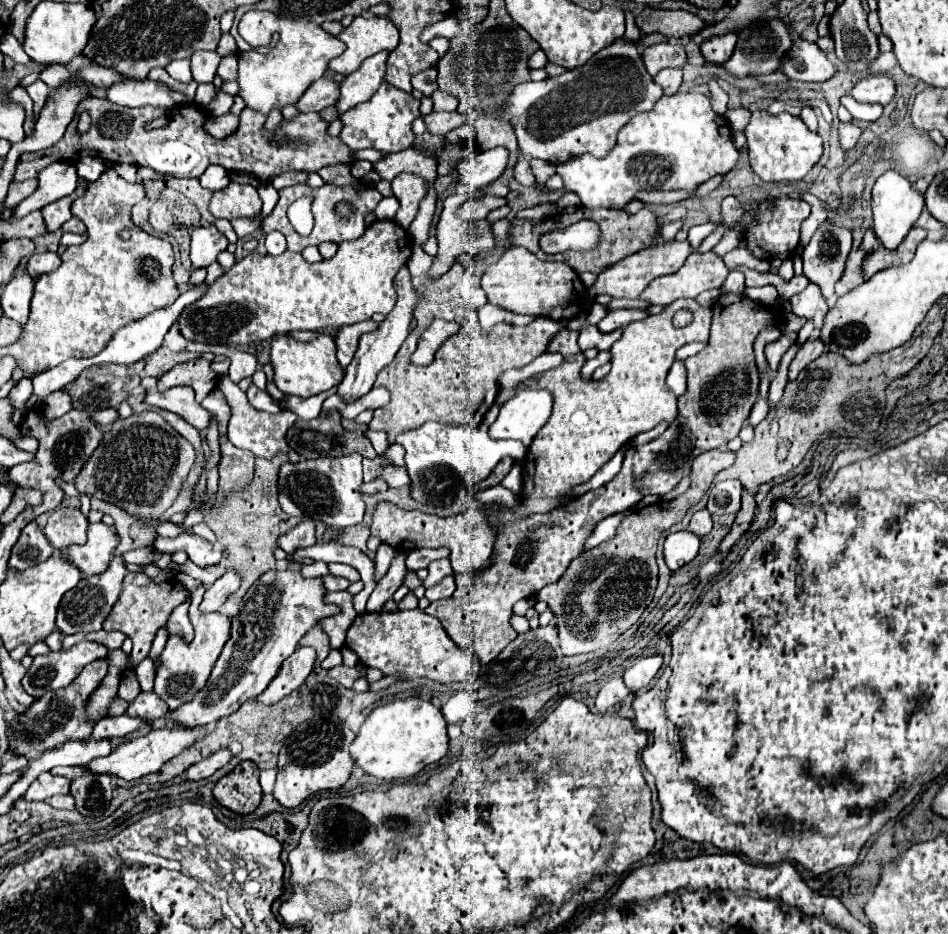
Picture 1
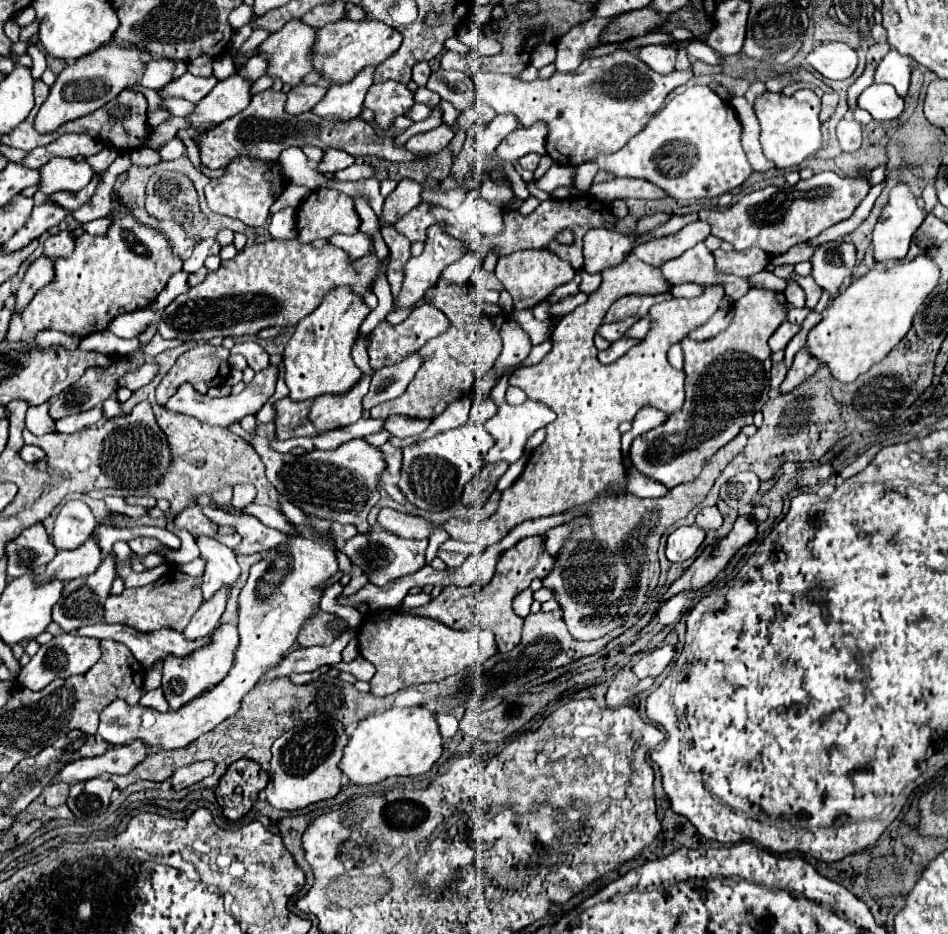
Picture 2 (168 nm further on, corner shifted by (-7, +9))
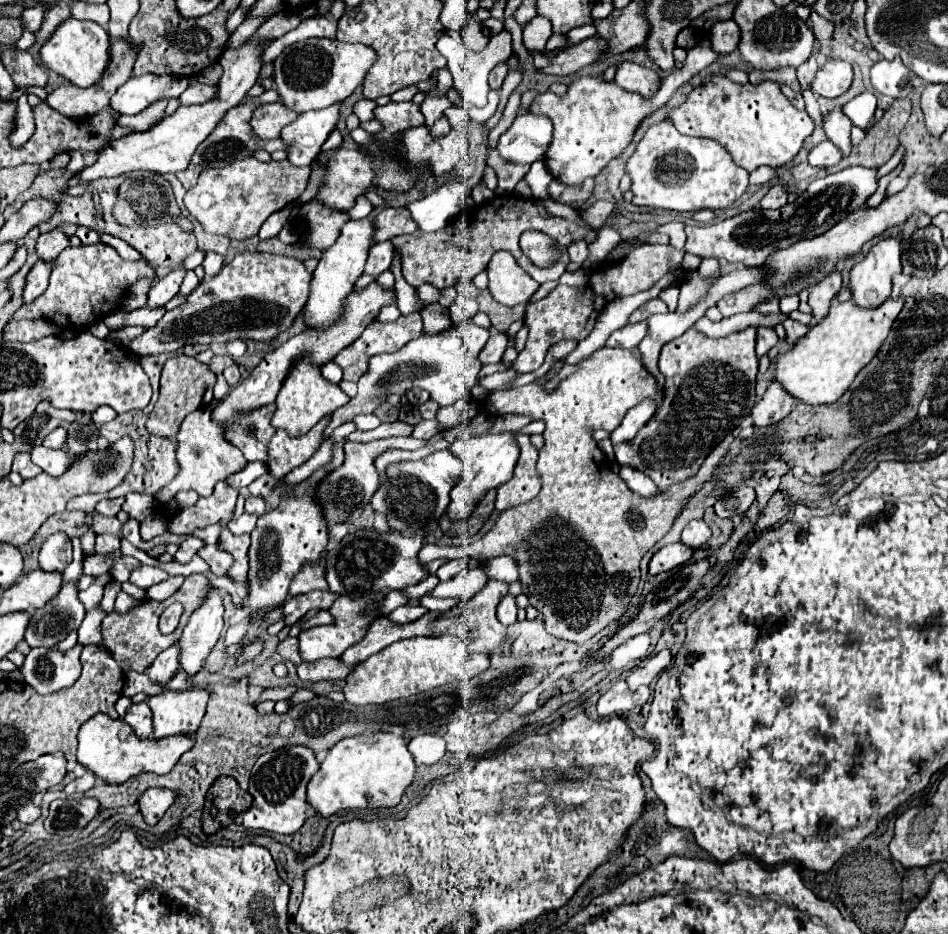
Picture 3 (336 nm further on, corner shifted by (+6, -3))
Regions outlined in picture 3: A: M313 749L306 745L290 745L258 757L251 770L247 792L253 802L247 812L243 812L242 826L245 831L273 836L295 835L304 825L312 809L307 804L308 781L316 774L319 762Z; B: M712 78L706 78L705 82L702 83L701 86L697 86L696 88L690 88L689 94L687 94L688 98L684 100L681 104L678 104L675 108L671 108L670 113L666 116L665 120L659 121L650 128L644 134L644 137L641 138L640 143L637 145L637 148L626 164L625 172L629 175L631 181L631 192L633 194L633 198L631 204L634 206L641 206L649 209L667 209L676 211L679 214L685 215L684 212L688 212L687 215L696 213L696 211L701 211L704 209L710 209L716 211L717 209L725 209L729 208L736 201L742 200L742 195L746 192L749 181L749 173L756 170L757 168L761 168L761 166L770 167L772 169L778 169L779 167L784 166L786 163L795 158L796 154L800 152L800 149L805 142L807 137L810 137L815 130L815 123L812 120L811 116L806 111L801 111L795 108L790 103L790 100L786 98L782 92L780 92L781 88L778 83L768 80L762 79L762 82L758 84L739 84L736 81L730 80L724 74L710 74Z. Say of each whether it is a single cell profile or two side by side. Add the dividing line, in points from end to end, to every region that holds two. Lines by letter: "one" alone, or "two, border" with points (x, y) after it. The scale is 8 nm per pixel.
A: one
B: two, border (665, 120), (685, 135), (716, 140), (733, 161), (748, 173)

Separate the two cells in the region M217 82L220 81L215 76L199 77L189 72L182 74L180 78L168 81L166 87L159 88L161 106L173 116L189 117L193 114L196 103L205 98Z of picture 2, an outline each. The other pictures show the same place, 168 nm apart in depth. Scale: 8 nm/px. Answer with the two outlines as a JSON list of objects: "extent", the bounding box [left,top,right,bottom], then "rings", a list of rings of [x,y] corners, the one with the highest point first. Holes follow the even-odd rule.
[{"extent":[158,72,220,103],"rings":[[[187,72],[182,74],[180,78],[168,81],[166,87],[159,88],[158,96],[174,100],[180,98],[197,103],[213,90],[217,82],[220,81],[215,76],[199,77]]]},{"extent":[161,98,196,117],"rings":[[[162,98],[161,106],[170,112],[173,116],[187,116],[189,117],[190,114],[193,114],[196,103],[188,102],[188,100],[176,98],[169,99],[169,98]]]}]

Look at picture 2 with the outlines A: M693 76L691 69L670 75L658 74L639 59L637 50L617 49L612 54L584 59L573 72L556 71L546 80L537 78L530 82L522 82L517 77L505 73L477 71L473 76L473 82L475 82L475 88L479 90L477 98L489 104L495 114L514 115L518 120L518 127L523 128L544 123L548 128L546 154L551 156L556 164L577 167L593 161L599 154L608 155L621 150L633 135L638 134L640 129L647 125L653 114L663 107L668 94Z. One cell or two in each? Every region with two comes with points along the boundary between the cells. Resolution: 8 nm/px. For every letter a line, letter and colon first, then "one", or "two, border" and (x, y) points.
A: one

